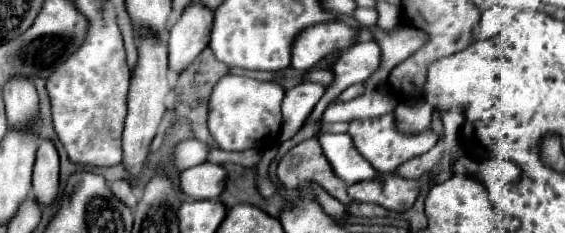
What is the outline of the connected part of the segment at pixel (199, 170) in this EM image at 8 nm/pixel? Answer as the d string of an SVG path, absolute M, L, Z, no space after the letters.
M199 164L181 172L179 188L195 200L217 198L225 188L225 170L219 164Z

